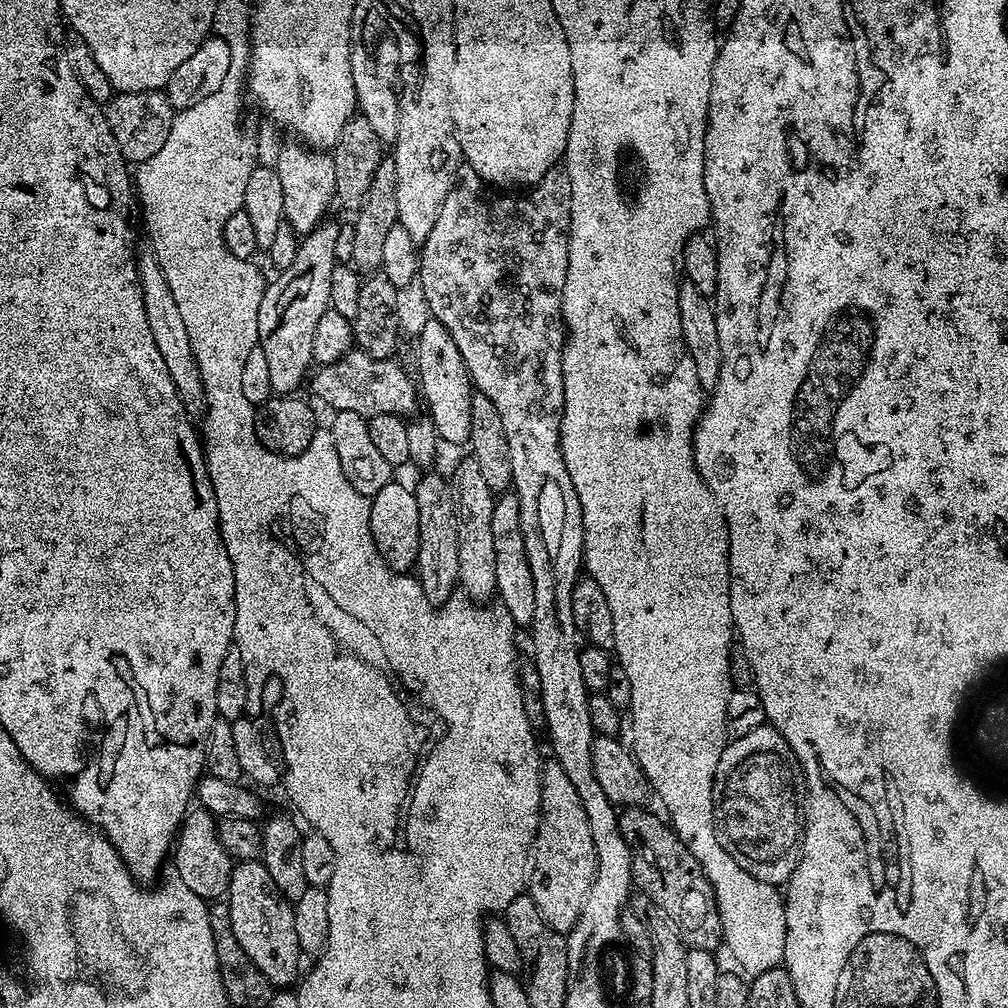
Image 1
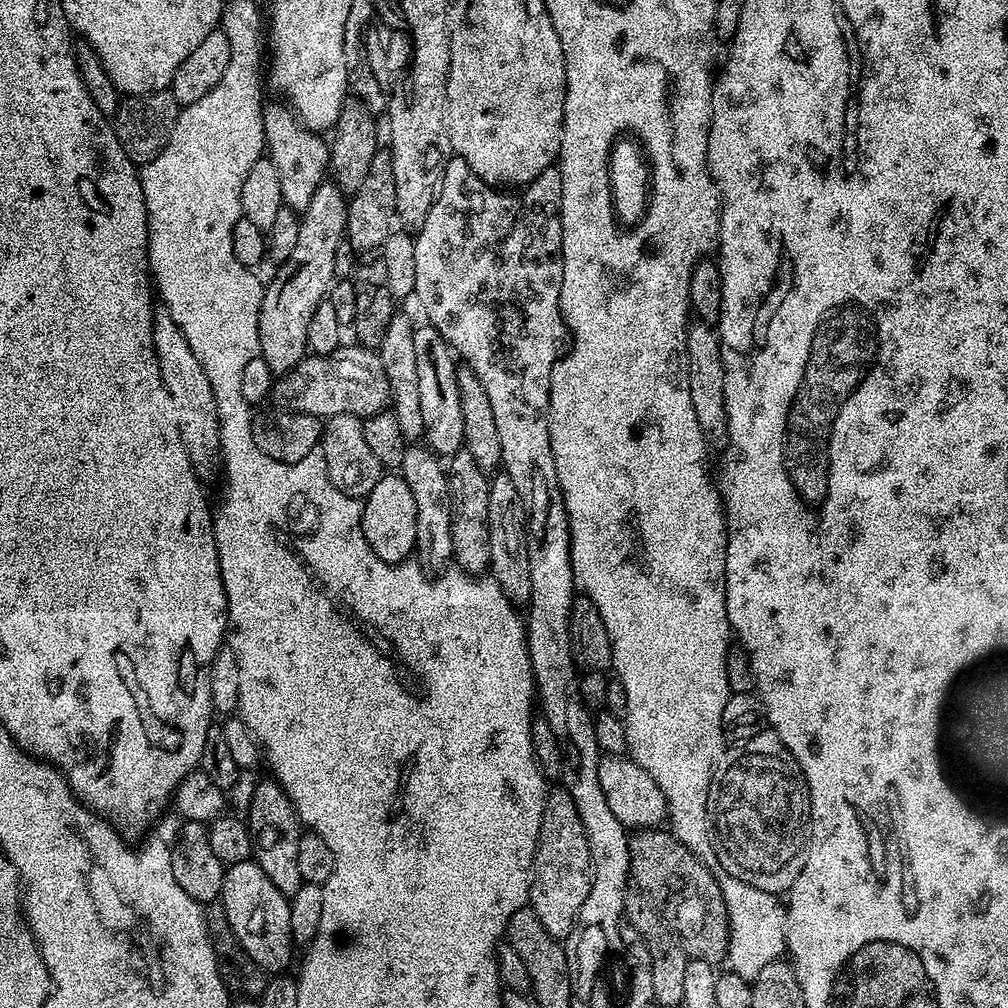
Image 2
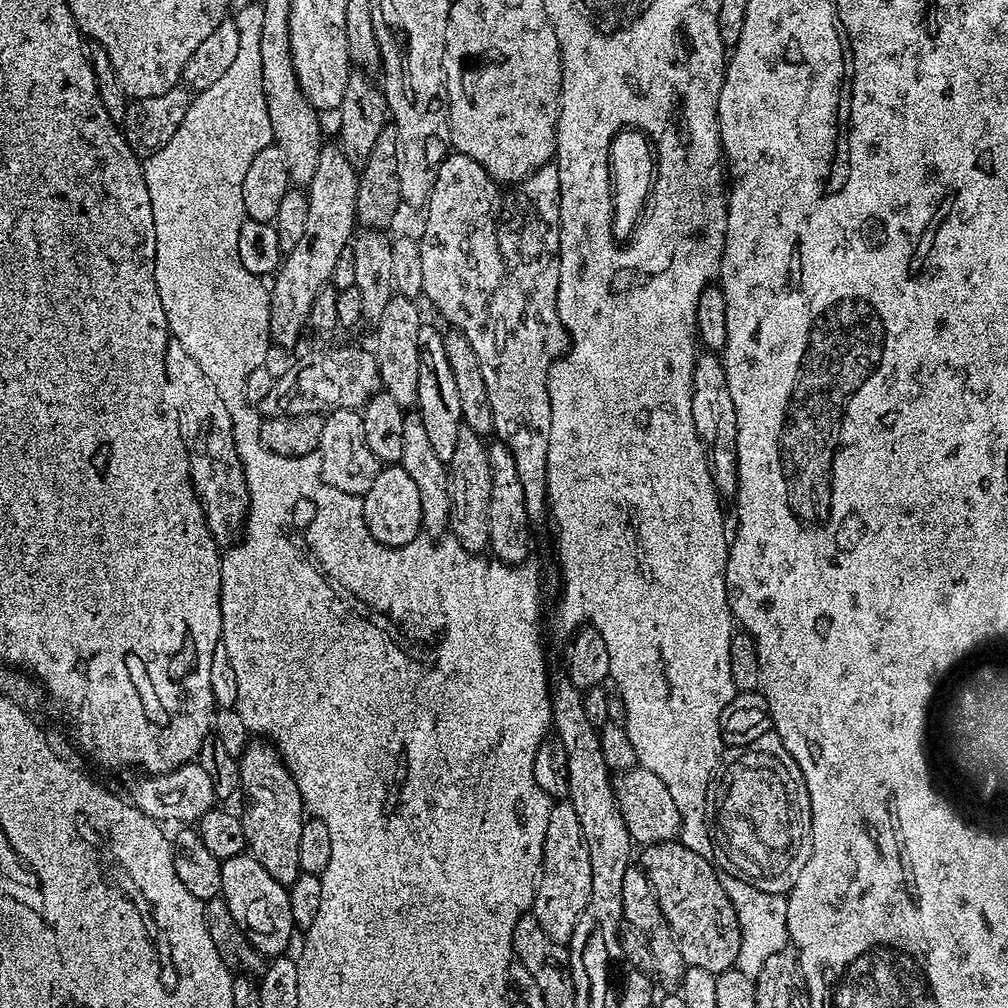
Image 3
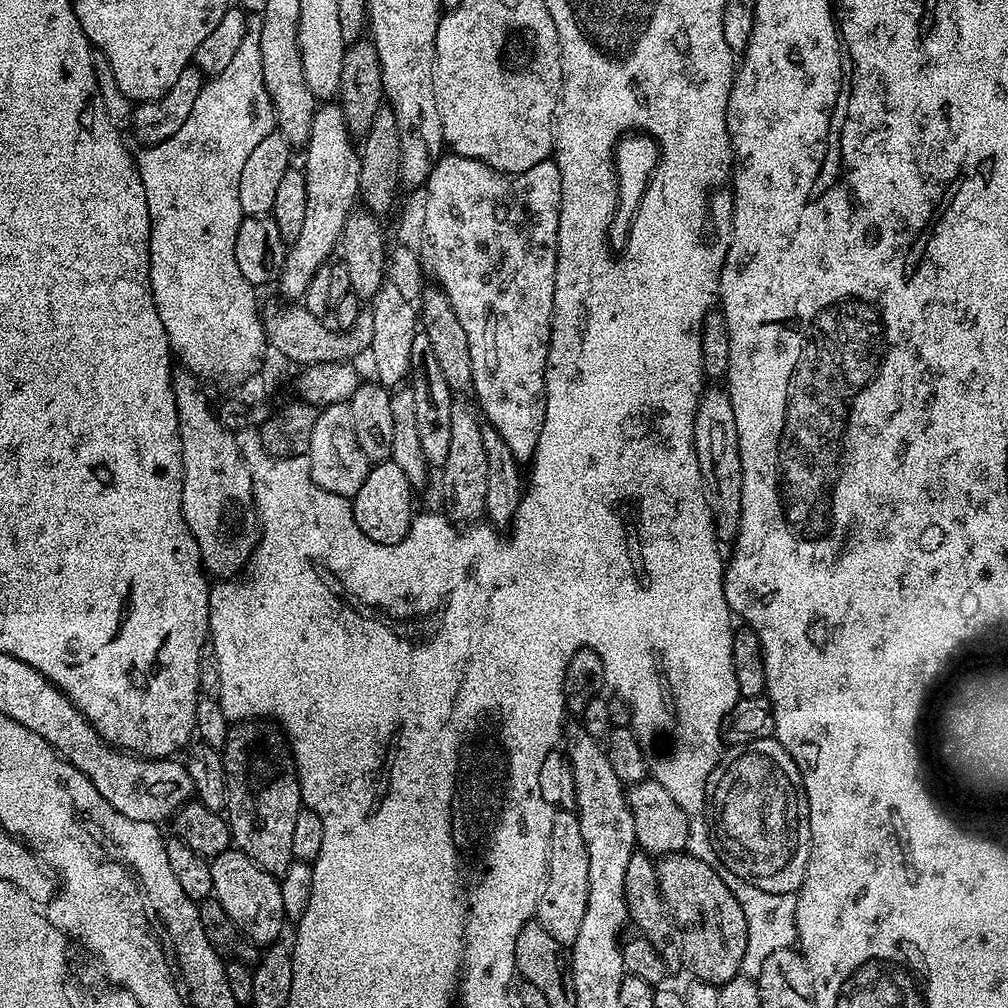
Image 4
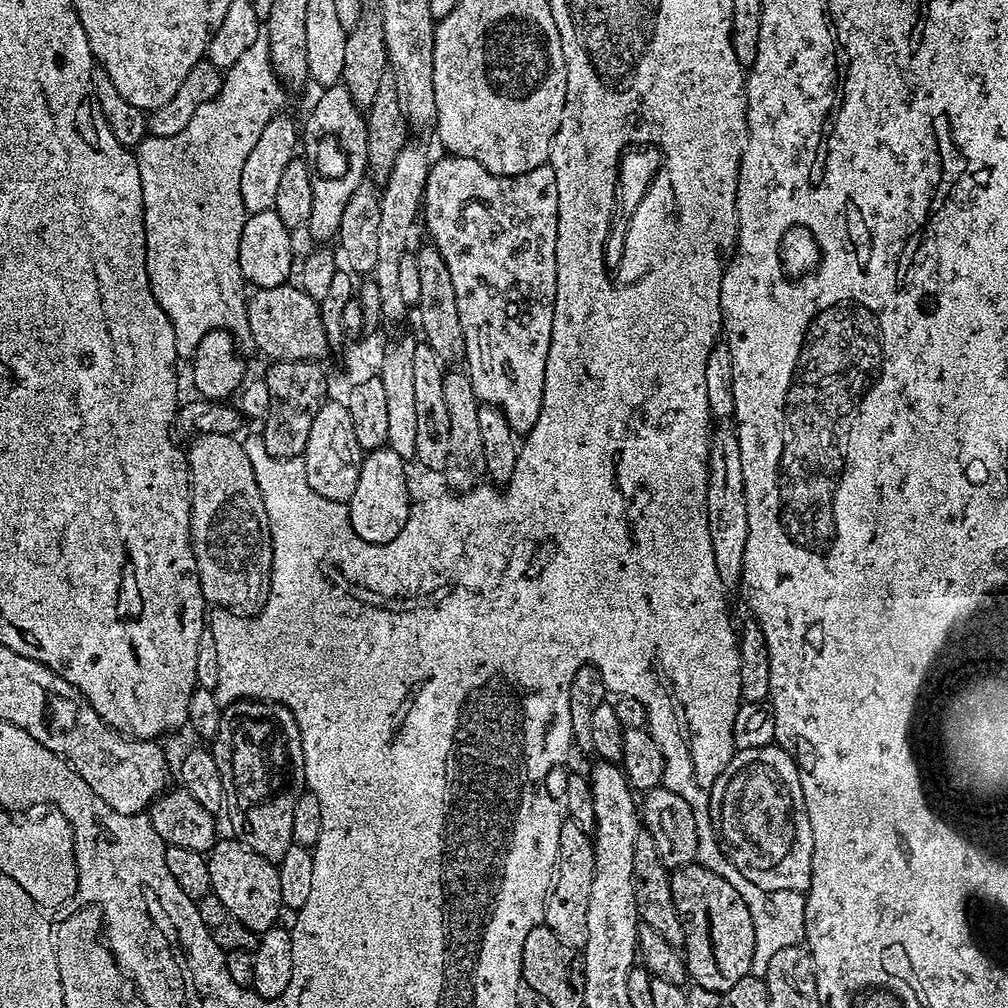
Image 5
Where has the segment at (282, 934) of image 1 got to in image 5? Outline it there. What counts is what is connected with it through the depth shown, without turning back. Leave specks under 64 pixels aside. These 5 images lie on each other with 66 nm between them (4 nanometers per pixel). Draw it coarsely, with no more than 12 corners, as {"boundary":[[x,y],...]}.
{"boundary":[[235,838],[207,853],[211,895],[250,931],[277,927],[279,867]]}

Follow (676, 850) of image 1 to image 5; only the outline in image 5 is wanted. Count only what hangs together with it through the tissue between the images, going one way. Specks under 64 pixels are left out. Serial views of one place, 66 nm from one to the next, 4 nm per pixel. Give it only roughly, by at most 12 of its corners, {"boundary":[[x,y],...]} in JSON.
{"boundary":[[671,873],[691,983],[727,994],[752,971],[754,918],[726,878]]}

